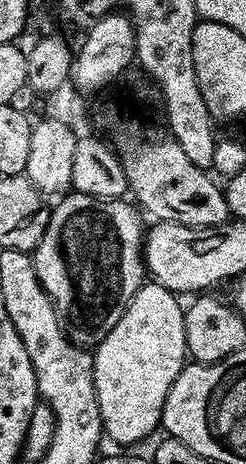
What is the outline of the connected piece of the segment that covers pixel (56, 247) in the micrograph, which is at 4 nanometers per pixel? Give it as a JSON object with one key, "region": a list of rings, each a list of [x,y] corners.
{"region":[[[77,191],[65,194],[57,207],[51,208],[46,233],[31,252],[32,264],[42,289],[56,307],[56,313],[66,324],[73,343],[92,349],[120,323],[130,301],[136,297],[146,282],[144,266],[145,224],[140,224],[141,212],[123,198],[99,199]]]}

